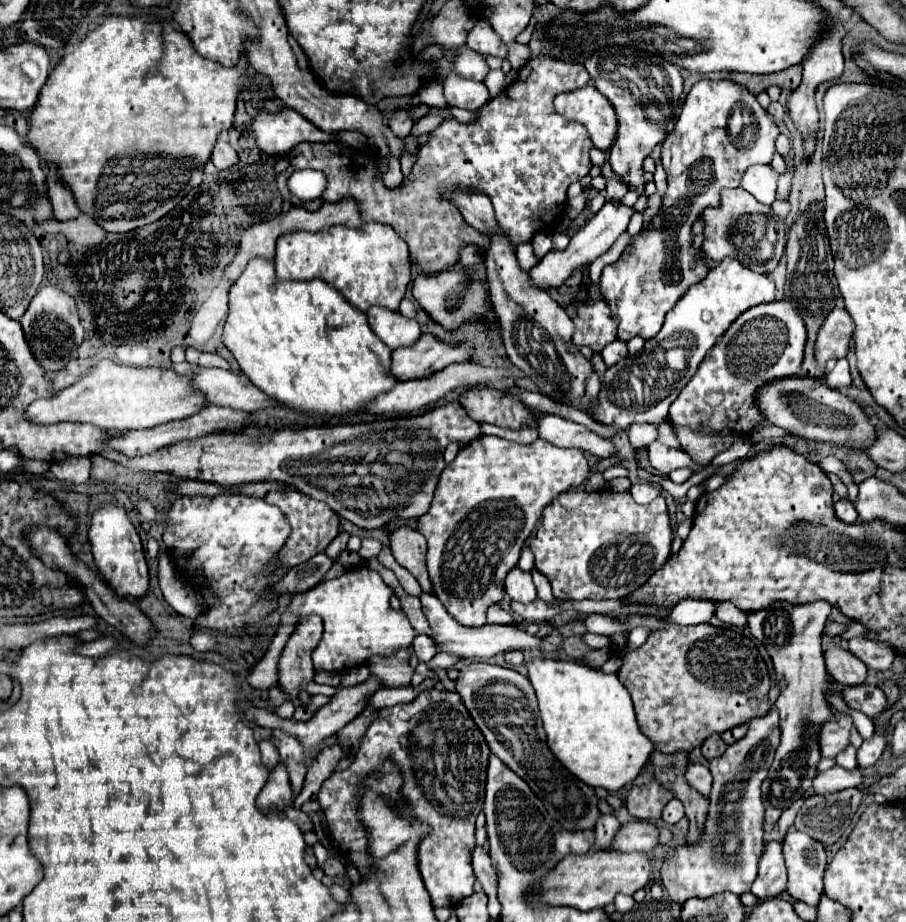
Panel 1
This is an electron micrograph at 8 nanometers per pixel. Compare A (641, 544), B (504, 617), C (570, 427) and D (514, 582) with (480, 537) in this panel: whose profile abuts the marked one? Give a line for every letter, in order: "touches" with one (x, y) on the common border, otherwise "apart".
A: touches (546, 506)
B: touches (487, 611)
C: touches (560, 446)
D: touches (505, 577)

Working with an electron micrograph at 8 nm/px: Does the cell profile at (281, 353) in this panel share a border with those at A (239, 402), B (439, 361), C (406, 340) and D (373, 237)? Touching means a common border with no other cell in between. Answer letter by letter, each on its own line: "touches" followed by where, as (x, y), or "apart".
A: touches (261, 389)
B: touches (391, 374)
C: touches (375, 333)
D: touches (321, 280)

